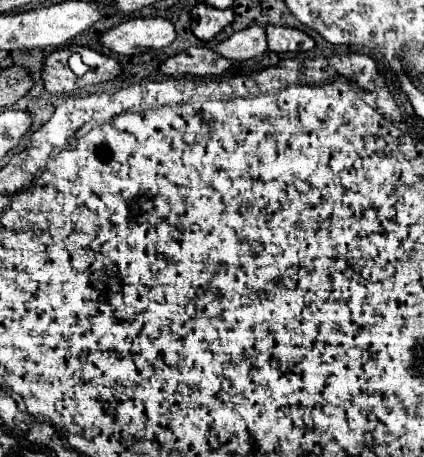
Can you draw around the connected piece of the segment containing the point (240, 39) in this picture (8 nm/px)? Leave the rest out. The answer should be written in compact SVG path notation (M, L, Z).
M252 26L240 32L234 32L228 40L220 42L214 46L216 52L222 56L228 56L230 60L252 60L268 52L268 42L266 42L266 30L262 26Z

